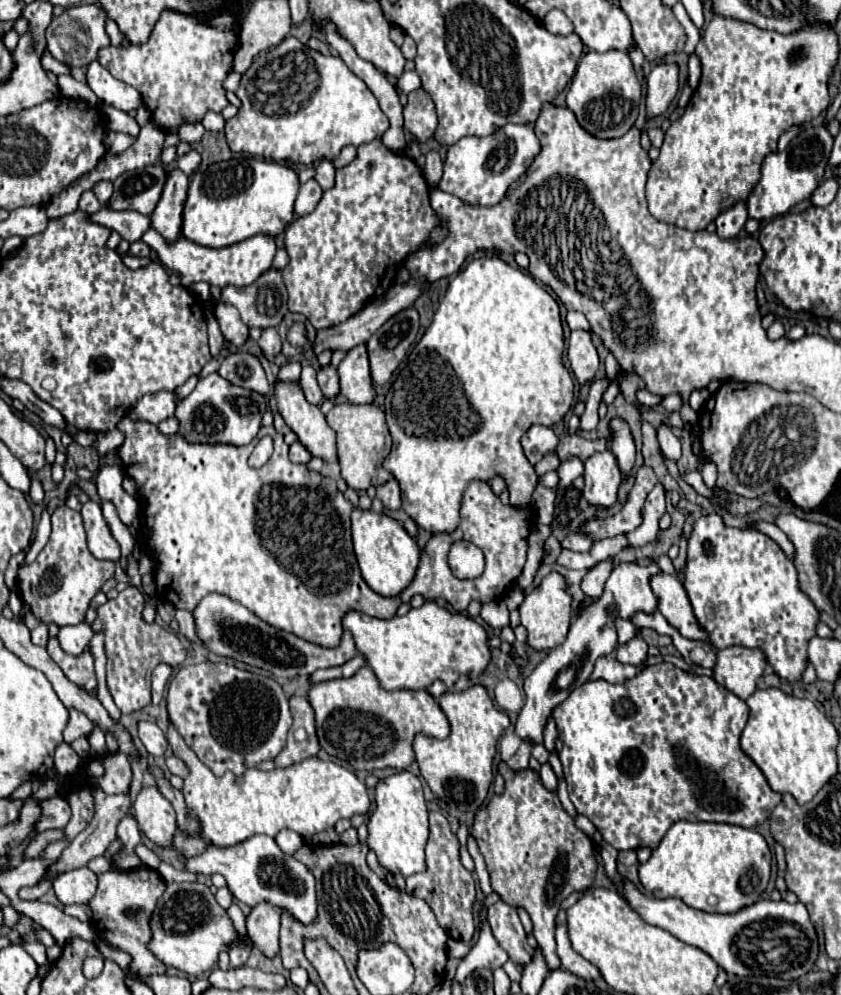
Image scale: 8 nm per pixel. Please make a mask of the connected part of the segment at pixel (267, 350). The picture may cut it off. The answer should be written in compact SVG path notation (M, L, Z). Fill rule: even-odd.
M269 327L269 329L263 329L263 335L259 339L259 347L263 349L263 355L273 361L275 355L281 353L281 339L279 339L279 333L277 329Z

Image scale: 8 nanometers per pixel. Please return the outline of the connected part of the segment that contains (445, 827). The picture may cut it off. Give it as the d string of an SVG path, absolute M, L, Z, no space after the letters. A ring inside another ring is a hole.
M431 811L429 813L429 823L431 823L431 835L427 843L427 871L413 875L405 883L405 893L423 899L435 913L437 923L445 933L457 941L471 943L475 935L475 923L473 923L473 903L475 903L475 879L473 873L467 871L461 865L459 859L459 839L451 831L449 821L439 813Z

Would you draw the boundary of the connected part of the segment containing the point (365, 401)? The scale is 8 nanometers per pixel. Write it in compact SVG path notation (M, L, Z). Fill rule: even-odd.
M353 347L347 357L337 367L341 379L341 395L353 405L369 405L375 401L377 393L369 373L367 347Z

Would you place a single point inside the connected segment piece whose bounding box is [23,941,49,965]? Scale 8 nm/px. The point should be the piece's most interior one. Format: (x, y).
(36, 950)

